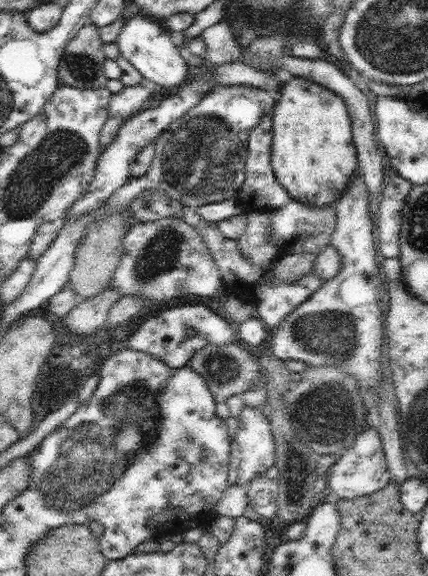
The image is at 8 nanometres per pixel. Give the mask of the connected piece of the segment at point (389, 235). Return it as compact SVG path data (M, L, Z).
M393 172L386 176L382 200L379 202L378 242L384 258L398 258L400 254L400 232L402 208L412 190L409 180Z

